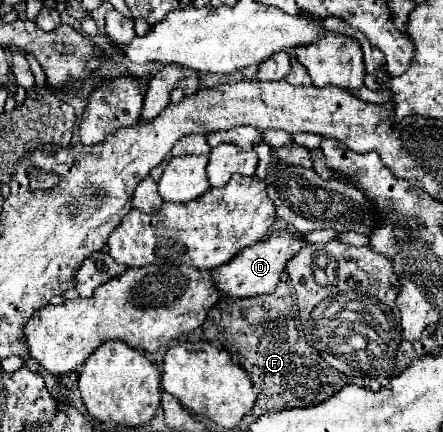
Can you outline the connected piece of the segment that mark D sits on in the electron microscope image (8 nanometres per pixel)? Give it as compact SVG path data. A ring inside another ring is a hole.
M289 229L273 231L269 237L265 237L257 245L251 245L251 247L243 249L241 253L237 253L237 257L231 259L229 263L213 269L211 273L213 273L215 285L227 297L255 297L255 295L263 295L263 293L273 293L281 279L281 273L285 271L287 261L293 259L293 255L297 255L305 245L307 243L305 243L303 235L299 235L295 231L289 231Z

